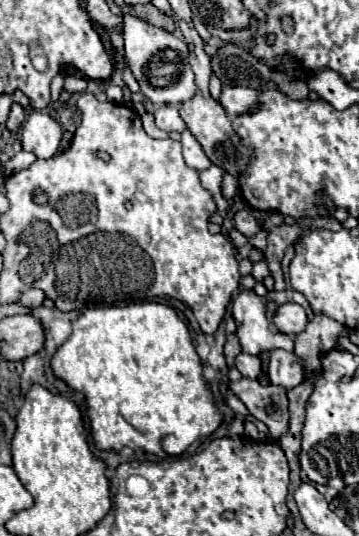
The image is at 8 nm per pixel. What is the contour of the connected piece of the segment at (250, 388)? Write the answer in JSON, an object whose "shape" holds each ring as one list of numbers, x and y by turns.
{"shape":[[242,378,238,382,230,382,230,390,246,404,248,412,256,420,270,428,274,440,288,432,288,396,282,386]]}

